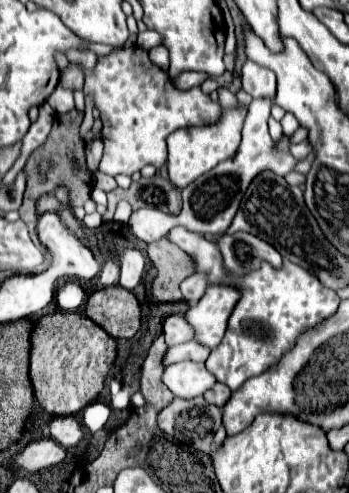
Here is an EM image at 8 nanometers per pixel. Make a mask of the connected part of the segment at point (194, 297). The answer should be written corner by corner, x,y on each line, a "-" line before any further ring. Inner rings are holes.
192,275
192,277
186,277
182,283
180,283
180,291
182,291
182,297
184,297
184,301
188,303
188,307
192,307
192,305
196,305
198,301
200,301
200,297
204,295
204,291
206,291
206,277
202,277
202,275

